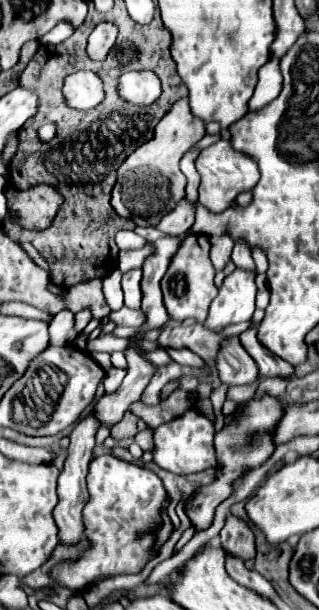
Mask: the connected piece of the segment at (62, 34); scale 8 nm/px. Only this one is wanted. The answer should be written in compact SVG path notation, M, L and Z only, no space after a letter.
M63 20L63 22L57 24L49 34L43 36L43 42L45 42L45 44L61 44L61 42L67 40L73 32L75 32L75 28L73 28L69 22Z

